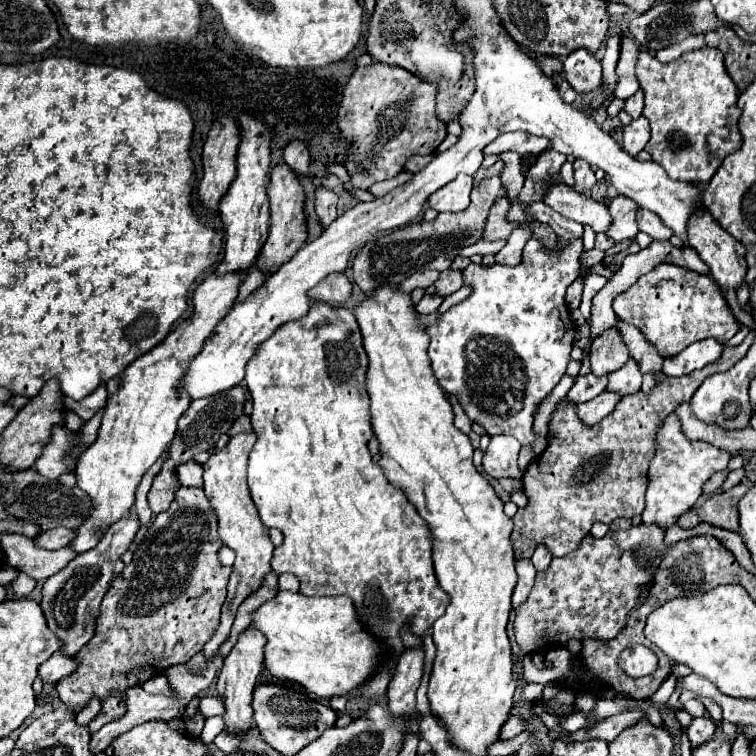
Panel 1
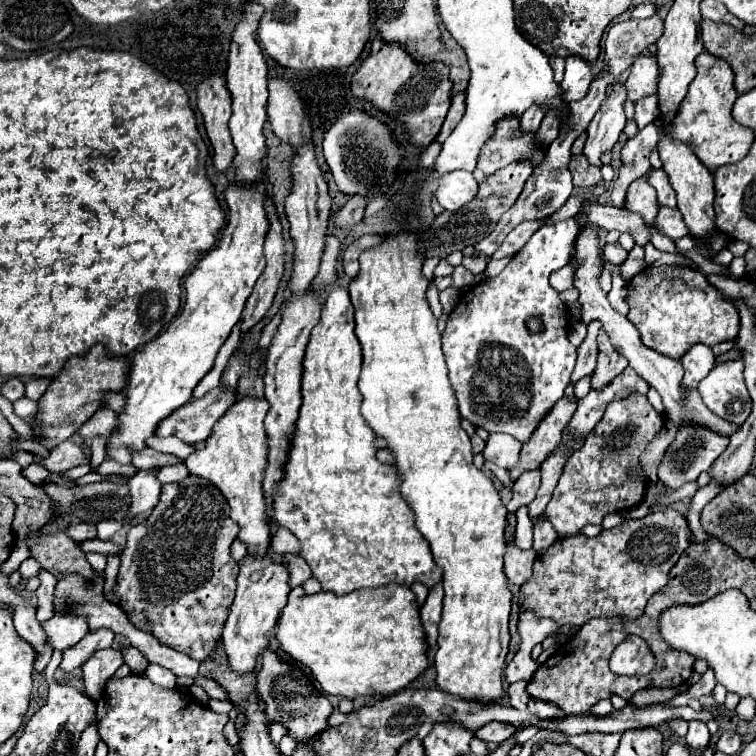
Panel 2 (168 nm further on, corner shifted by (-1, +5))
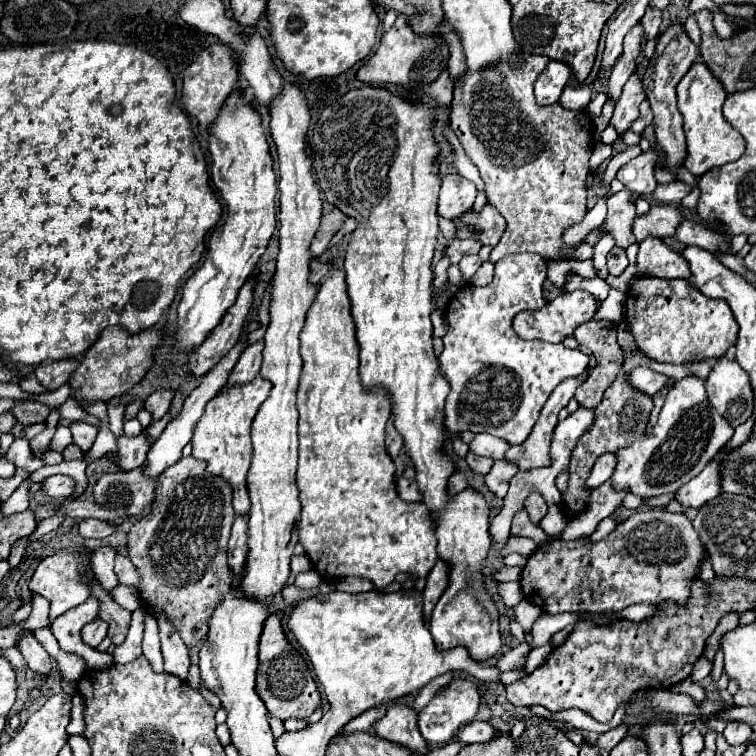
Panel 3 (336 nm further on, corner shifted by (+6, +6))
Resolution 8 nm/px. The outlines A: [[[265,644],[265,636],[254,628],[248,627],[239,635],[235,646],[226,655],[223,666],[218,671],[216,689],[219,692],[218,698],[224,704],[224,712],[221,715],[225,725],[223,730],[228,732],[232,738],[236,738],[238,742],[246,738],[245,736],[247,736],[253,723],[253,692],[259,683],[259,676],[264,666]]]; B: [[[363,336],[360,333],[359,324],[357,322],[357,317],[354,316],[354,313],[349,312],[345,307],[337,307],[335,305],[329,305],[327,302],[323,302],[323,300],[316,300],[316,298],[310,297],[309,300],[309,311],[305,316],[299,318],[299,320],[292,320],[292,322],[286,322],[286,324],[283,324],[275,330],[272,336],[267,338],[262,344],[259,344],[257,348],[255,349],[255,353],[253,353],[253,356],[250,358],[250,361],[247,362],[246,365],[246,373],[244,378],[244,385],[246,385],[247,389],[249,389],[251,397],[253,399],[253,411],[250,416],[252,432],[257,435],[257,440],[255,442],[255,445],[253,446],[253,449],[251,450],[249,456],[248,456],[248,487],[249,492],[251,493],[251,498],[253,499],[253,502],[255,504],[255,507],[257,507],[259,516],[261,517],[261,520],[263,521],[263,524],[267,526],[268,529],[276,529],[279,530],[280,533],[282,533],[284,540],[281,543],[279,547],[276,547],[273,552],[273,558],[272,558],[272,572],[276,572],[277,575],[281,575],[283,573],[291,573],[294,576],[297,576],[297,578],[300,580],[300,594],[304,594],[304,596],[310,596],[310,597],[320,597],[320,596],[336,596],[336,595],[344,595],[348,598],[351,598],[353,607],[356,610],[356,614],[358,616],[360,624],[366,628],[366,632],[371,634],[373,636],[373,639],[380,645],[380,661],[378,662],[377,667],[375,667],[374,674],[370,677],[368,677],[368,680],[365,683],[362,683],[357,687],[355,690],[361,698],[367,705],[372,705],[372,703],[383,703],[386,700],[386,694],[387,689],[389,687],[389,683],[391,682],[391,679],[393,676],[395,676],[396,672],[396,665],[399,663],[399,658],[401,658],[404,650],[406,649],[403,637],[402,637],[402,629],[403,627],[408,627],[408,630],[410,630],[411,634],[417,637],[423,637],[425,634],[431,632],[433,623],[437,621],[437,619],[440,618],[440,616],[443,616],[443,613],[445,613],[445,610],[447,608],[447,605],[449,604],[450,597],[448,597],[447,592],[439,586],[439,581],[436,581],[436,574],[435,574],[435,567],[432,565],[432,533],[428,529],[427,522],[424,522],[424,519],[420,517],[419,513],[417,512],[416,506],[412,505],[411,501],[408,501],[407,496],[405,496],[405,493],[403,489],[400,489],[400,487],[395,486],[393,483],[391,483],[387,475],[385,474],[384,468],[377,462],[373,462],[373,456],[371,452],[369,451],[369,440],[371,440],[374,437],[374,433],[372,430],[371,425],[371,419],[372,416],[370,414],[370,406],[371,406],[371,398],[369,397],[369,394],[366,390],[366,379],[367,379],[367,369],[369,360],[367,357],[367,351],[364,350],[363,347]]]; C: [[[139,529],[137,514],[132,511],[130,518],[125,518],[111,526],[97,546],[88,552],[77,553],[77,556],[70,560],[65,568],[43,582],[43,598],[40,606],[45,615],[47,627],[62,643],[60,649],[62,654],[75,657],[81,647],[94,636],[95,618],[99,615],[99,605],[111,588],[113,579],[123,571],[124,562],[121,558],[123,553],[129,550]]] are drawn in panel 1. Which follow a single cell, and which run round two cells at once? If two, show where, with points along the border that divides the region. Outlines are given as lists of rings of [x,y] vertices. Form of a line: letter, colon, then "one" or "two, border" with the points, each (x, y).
A: one
B: one
C: one

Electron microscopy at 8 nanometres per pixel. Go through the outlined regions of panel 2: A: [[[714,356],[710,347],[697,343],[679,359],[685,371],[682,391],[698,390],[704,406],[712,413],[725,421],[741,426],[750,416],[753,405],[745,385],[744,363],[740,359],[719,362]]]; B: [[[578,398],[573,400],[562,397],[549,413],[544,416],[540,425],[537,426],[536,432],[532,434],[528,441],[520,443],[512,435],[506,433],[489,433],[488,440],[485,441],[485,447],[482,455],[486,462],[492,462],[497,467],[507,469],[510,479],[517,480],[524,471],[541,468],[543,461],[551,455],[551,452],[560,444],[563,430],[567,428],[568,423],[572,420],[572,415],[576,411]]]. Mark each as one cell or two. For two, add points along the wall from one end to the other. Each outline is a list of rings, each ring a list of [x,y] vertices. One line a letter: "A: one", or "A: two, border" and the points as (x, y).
A: two, border (717, 360), (699, 381), (697, 389)
B: two, border (523, 444), (519, 452), (518, 463), (507, 469)

